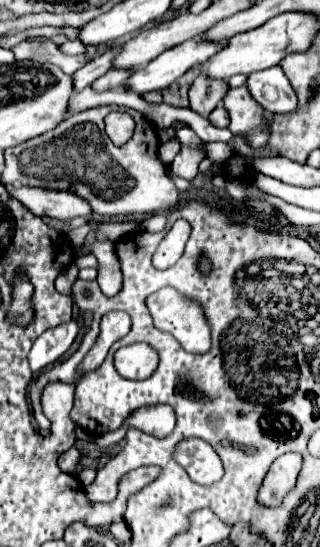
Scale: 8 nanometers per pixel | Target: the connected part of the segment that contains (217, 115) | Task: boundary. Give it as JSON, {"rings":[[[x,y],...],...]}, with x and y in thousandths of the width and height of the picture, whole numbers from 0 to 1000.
{"rings":[[[688,190],[688,194],[675,194],[669,201],[663,201],[663,208],[650,212],[650,219],[669,227],[669,230],[681,230],[681,234],[706,234],[713,230],[713,205],[706,205],[706,197]]]}

